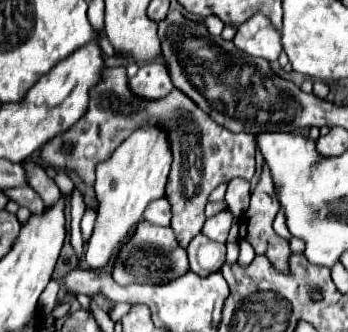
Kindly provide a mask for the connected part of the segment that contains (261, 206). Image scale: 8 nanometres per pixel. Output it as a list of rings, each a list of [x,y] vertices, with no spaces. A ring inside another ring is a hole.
[[[264,161],[260,181],[252,193],[250,207],[240,221],[240,237],[246,239],[258,255],[266,255],[276,263],[278,269],[288,265],[288,241],[278,237],[272,229],[272,221],[280,211],[280,203],[274,193],[274,183],[270,177],[268,163]]]

